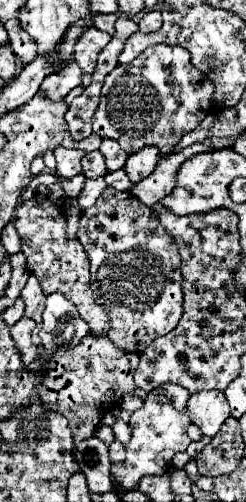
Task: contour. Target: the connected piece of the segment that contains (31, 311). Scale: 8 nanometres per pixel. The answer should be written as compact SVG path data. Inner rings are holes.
M30 276L30 278L28 278L26 286L22 288L20 298L22 298L24 304L26 304L24 316L26 316L26 318L34 318L36 322L40 322L40 320L42 320L42 310L44 310L44 304L46 304L46 296L42 294L42 288L40 288L36 276Z

